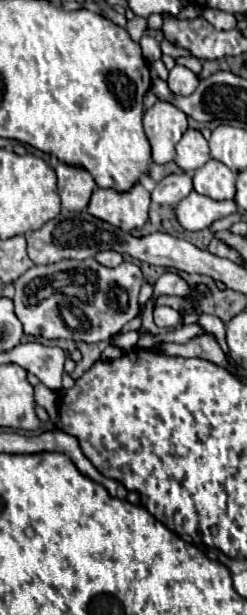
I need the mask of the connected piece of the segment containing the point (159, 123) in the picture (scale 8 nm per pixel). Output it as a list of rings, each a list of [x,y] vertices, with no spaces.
[[[157,101],[151,109],[147,109],[143,113],[143,127],[145,127],[145,135],[151,143],[153,163],[163,165],[163,163],[169,163],[175,159],[175,145],[181,139],[181,135],[187,131],[187,115],[167,101]]]

